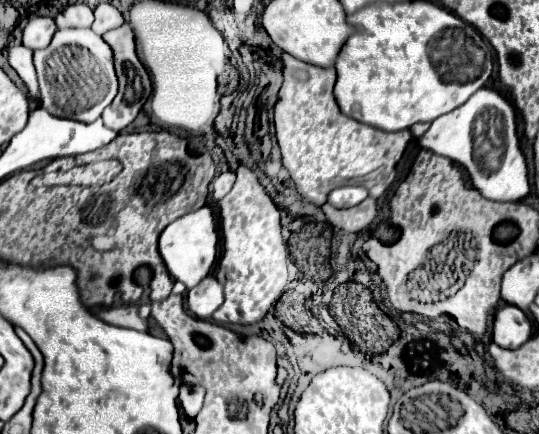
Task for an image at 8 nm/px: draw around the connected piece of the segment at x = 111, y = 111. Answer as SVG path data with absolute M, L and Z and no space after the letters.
M122 24L120 28L112 30L112 32L106 32L104 34L104 40L112 46L114 50L114 60L116 60L116 74L118 74L118 80L120 80L120 90L118 90L118 96L114 98L114 102L104 110L102 114L102 120L108 128L112 128L114 132L120 132L124 130L130 122L134 122L134 118L138 116L138 112L142 110L142 106L146 104L146 100L150 98L152 94L152 82L150 82L150 76L144 68L144 64L140 62L138 54L136 54L136 40L134 40L134 32L128 24Z

